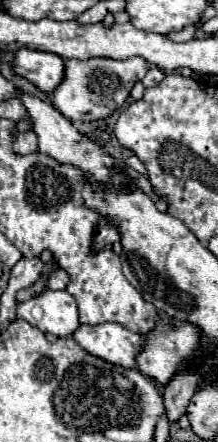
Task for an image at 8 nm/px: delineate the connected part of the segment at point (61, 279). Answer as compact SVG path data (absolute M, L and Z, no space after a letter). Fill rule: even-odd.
M53 269L49 275L47 287L49 289L65 289L67 283L69 283L69 275L65 275L65 271L61 271L61 269Z

